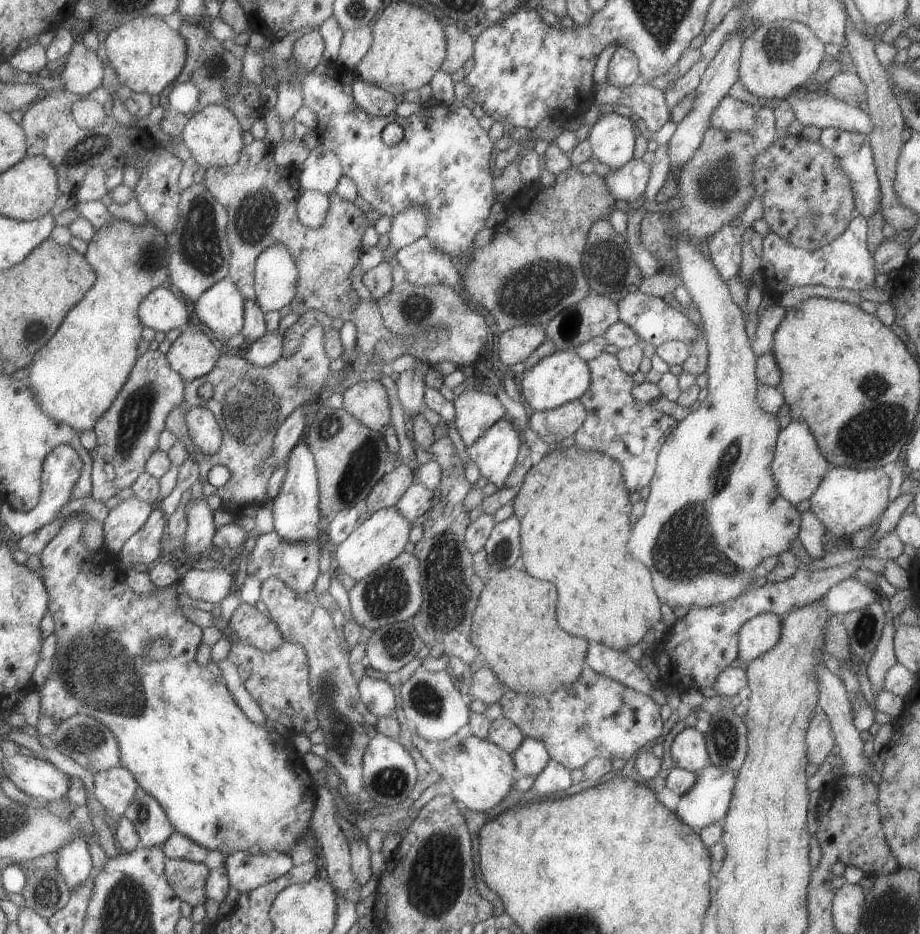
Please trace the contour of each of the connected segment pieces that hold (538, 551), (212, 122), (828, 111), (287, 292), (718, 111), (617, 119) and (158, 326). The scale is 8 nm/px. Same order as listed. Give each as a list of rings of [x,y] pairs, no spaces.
[[[576,444],[571,447],[559,448],[552,450],[548,456],[543,457],[526,476],[523,484],[522,492],[514,500],[516,516],[521,517],[524,534],[524,558],[528,564],[528,570],[532,572],[532,576],[538,576],[542,580],[550,580],[554,584],[558,584],[560,592],[562,592],[562,604],[560,604],[560,624],[568,630],[574,632],[578,636],[586,636],[590,642],[604,643],[614,649],[624,649],[628,646],[640,642],[644,638],[644,634],[650,628],[657,628],[657,625],[662,621],[662,612],[660,612],[661,602],[654,588],[652,588],[652,576],[650,570],[642,564],[642,562],[634,562],[634,558],[628,554],[626,542],[630,538],[630,498],[628,498],[628,486],[625,484],[625,476],[619,461],[613,457],[606,456],[606,453],[586,451],[582,452],[582,448],[578,448]]]
[[[210,105],[190,118],[182,135],[193,160],[204,167],[236,166],[245,154],[246,140],[240,118],[226,105]]]
[[[812,95],[796,99],[793,106],[796,119],[804,126],[814,125],[818,128],[834,127],[850,132],[870,135],[874,130],[868,113],[856,104],[849,104],[832,96]]]
[[[276,244],[257,264],[257,302],[266,312],[293,304],[300,292],[301,270],[290,248]]]
[[[726,95],[714,108],[710,116],[710,127],[730,132],[747,132],[752,135],[760,110],[762,108],[758,104],[752,105]]]
[[[616,113],[602,115],[590,131],[592,152],[602,164],[622,168],[634,156],[636,132],[632,118]]]
[[[166,286],[156,288],[141,306],[141,318],[145,326],[158,332],[166,333],[190,324],[190,316],[188,304]]]

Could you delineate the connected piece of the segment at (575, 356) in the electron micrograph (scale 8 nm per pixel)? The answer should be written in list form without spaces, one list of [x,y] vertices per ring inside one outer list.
[[[556,351],[520,377],[521,390],[534,411],[546,412],[581,399],[590,390],[592,369],[578,352]]]

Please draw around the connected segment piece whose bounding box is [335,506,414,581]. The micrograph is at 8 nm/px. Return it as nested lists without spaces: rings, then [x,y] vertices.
[[[396,507],[384,508],[374,513],[370,520],[361,523],[354,534],[339,545],[335,554],[344,573],[357,581],[365,579],[386,564],[393,563],[406,552],[406,546],[411,541],[413,531],[412,520],[402,514],[402,510]]]

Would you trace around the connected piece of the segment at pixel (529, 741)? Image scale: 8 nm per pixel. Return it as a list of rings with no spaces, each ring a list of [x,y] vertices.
[[[527,737],[520,750],[515,752],[514,758],[517,760],[518,769],[525,776],[537,778],[548,768],[553,756],[543,740]]]

